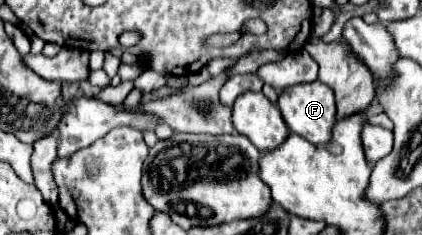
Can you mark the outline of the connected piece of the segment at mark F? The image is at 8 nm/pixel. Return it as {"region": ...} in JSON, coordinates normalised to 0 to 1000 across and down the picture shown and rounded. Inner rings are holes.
{"region":[[[742,345],[742,353],[694,362],[661,396],[656,455],[661,455],[675,523],[685,532],[690,566],[713,574],[718,591],[727,591],[742,617],[756,617],[756,609],[765,617],[789,591],[789,540],[799,523],[799,464],[794,464],[794,404],[770,353]]]}

